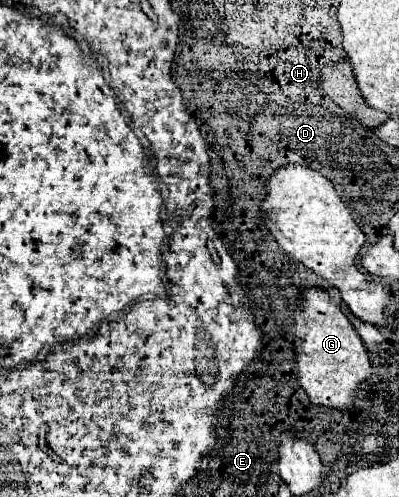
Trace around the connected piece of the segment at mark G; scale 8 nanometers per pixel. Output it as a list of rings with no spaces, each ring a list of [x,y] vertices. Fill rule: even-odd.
[[[304,286],[302,290],[306,292],[302,294],[302,308],[294,314],[298,368],[296,380],[312,404],[322,404],[338,410],[350,408],[358,384],[370,374],[370,358],[366,346],[326,290],[318,286]]]

